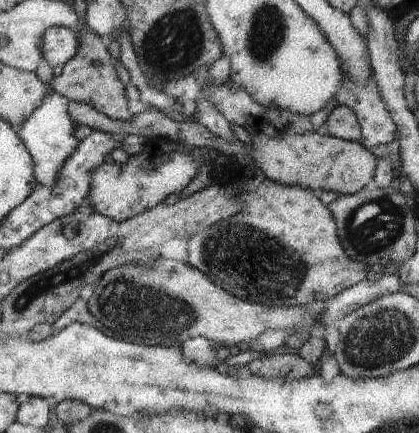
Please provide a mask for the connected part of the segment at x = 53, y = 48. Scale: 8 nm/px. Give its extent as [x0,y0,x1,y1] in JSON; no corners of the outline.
[40,27,79,68]

